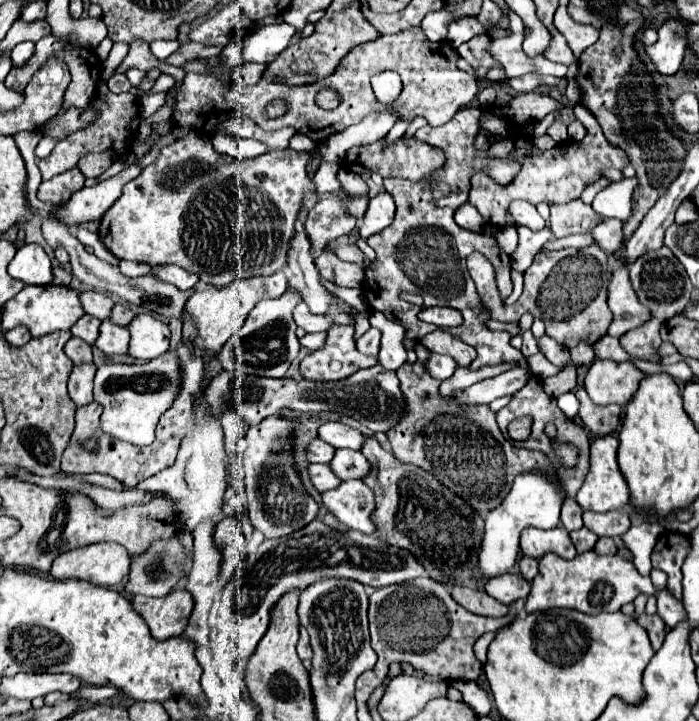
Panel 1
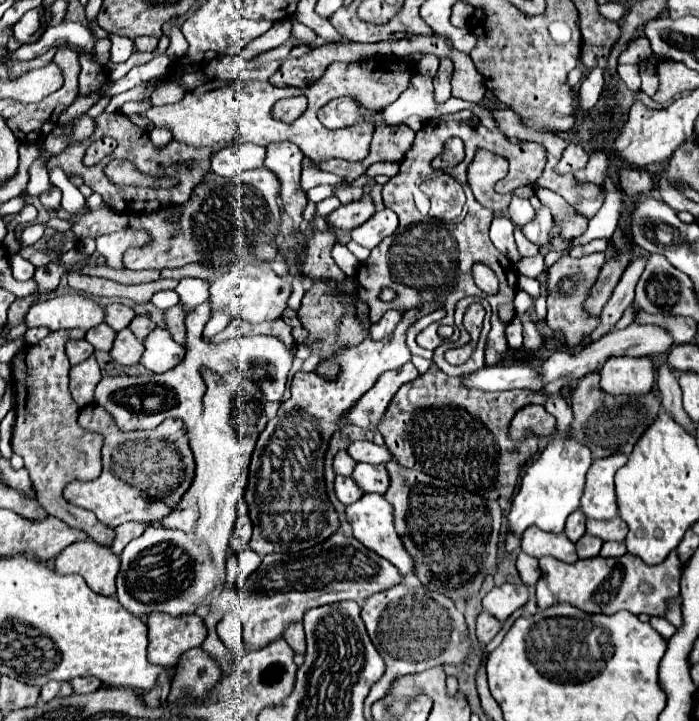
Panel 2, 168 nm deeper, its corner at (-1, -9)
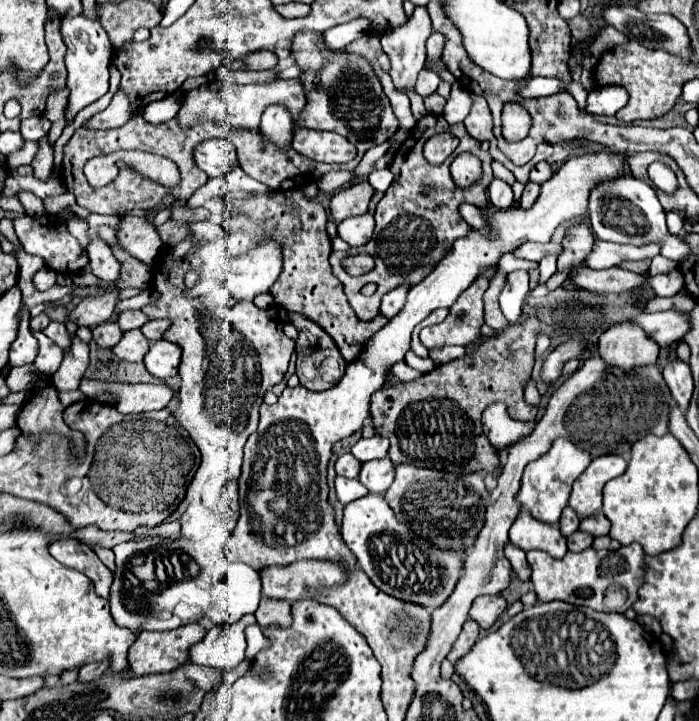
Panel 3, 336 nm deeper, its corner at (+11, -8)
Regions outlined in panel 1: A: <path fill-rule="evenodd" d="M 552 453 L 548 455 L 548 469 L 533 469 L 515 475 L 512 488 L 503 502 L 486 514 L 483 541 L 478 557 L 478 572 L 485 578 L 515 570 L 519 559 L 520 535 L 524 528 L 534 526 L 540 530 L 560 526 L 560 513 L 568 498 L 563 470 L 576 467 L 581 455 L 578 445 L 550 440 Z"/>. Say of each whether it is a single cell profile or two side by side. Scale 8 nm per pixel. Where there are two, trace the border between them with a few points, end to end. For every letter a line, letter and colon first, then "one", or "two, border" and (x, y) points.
A: one

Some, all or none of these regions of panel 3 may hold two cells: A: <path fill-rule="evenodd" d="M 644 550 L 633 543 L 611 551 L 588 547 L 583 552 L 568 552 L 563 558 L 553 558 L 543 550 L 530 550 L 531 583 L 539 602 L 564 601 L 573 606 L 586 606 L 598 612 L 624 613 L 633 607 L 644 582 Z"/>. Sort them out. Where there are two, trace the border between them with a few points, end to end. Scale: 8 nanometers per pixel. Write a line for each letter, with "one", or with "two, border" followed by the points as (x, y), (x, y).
A: one

